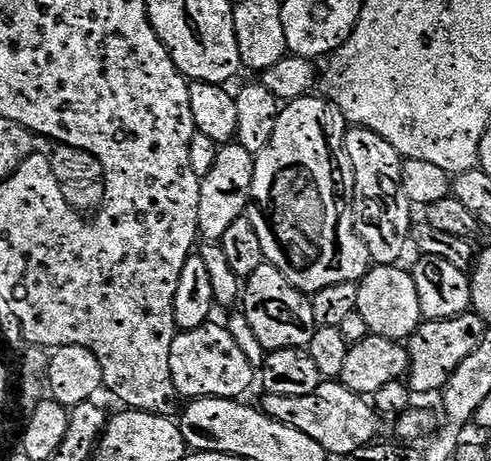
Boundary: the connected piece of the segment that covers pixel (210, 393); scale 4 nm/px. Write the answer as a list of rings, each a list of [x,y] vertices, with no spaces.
[[[210,320],[204,326],[182,330],[173,337],[171,344],[171,380],[175,384],[178,395],[182,399],[195,398],[236,398],[244,399],[245,393],[253,386],[253,362],[245,355],[243,347],[237,343],[237,338],[225,326],[216,326],[216,321]]]

